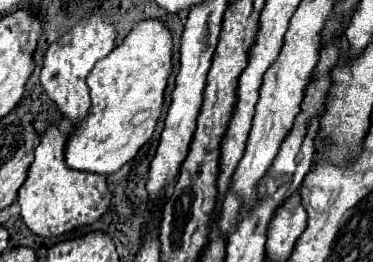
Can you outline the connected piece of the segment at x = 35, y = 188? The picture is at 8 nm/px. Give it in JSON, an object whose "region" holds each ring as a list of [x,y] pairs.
{"region":[[[48,124],[40,136],[40,144],[34,150],[34,162],[28,168],[26,182],[18,194],[20,216],[26,226],[38,236],[60,236],[84,224],[96,222],[110,206],[112,192],[102,174],[80,172],[66,166],[64,150],[68,144],[68,134],[62,134],[56,124]]]}

